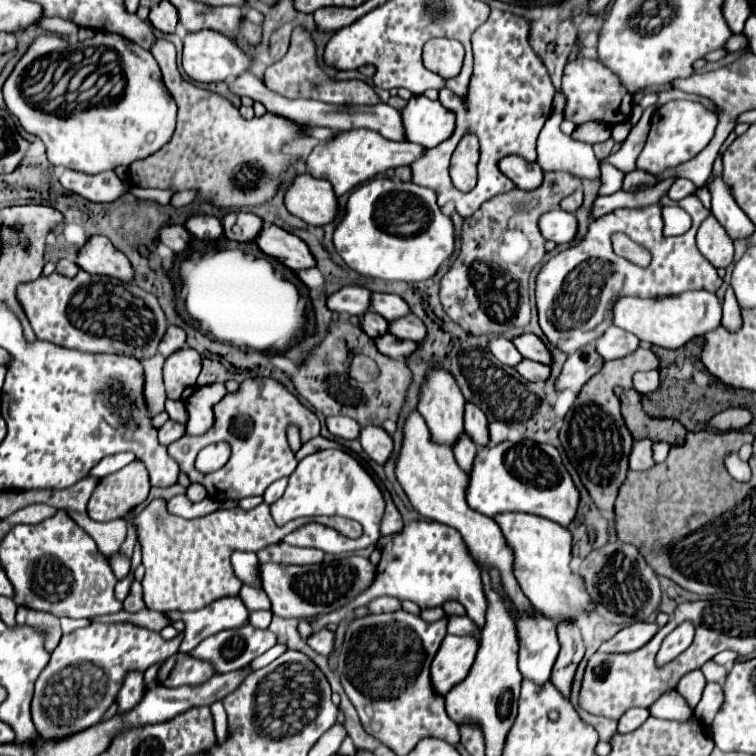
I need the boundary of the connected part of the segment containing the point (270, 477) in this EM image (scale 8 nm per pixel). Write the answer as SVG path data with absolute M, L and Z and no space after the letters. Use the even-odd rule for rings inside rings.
M270 377L248 379L240 385L238 391L226 393L226 397L218 405L214 405L214 417L216 417L216 423L208 433L200 437L192 437L192 435L180 437L178 441L168 445L168 455L180 465L184 473L188 473L190 481L204 485L208 491L208 497L216 503L222 503L226 499L240 501L244 497L262 495L270 483L274 483L276 479L288 477L296 469L298 461L286 437L286 429L290 425L296 425L300 429L302 441L308 441L320 435L318 417L306 405L302 405L298 397L286 389L286 385ZM218 441L228 441L232 445L230 461L214 473L198 471L194 467L194 459L198 451Z

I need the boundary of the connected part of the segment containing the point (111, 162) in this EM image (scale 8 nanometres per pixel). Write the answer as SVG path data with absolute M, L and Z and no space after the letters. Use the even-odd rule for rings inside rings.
M96 33L94 39L70 47L58 37L42 35L16 63L4 83L4 101L28 133L40 137L52 165L96 175L116 167L130 167L132 161L144 159L164 147L176 129L176 103L162 83L162 73L152 53L116 33Z

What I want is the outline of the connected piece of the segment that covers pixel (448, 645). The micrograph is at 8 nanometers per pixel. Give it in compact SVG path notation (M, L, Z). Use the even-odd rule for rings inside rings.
M446 635L434 661L432 661L432 685L436 693L446 695L450 687L462 681L476 657L478 639L476 635Z

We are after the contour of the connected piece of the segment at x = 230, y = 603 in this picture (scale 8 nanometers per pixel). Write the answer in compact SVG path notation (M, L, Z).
M228 597L228 599L218 599L216 603L210 603L208 607L192 613L166 613L172 619L182 619L186 621L186 637L180 645L180 651L188 653L196 649L200 641L206 637L224 631L224 629L236 629L248 623L248 609L240 601L240 597Z

